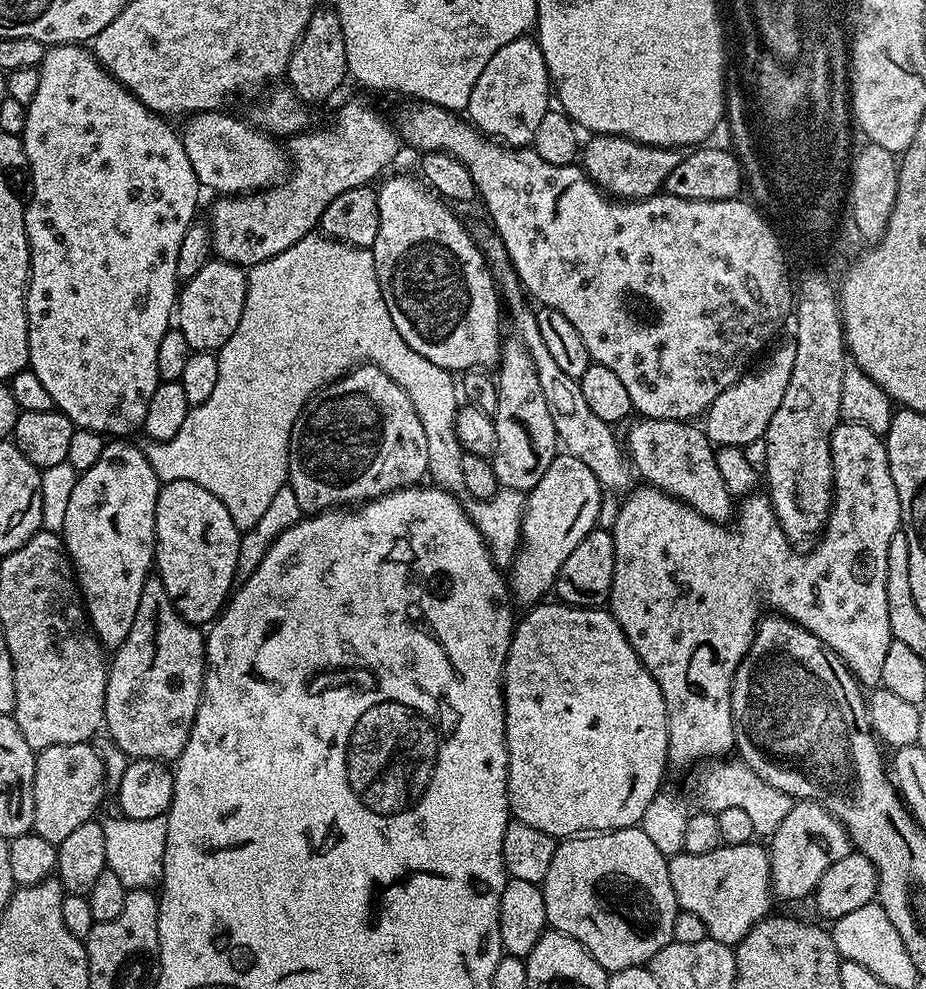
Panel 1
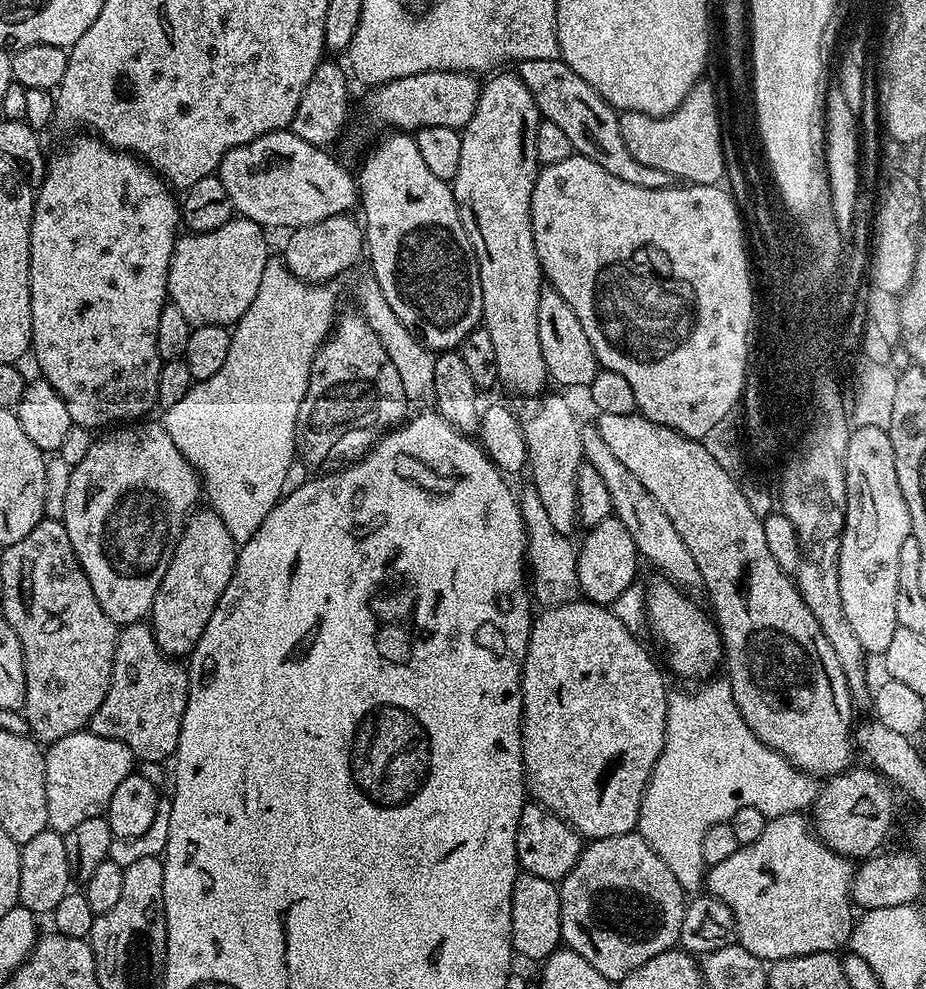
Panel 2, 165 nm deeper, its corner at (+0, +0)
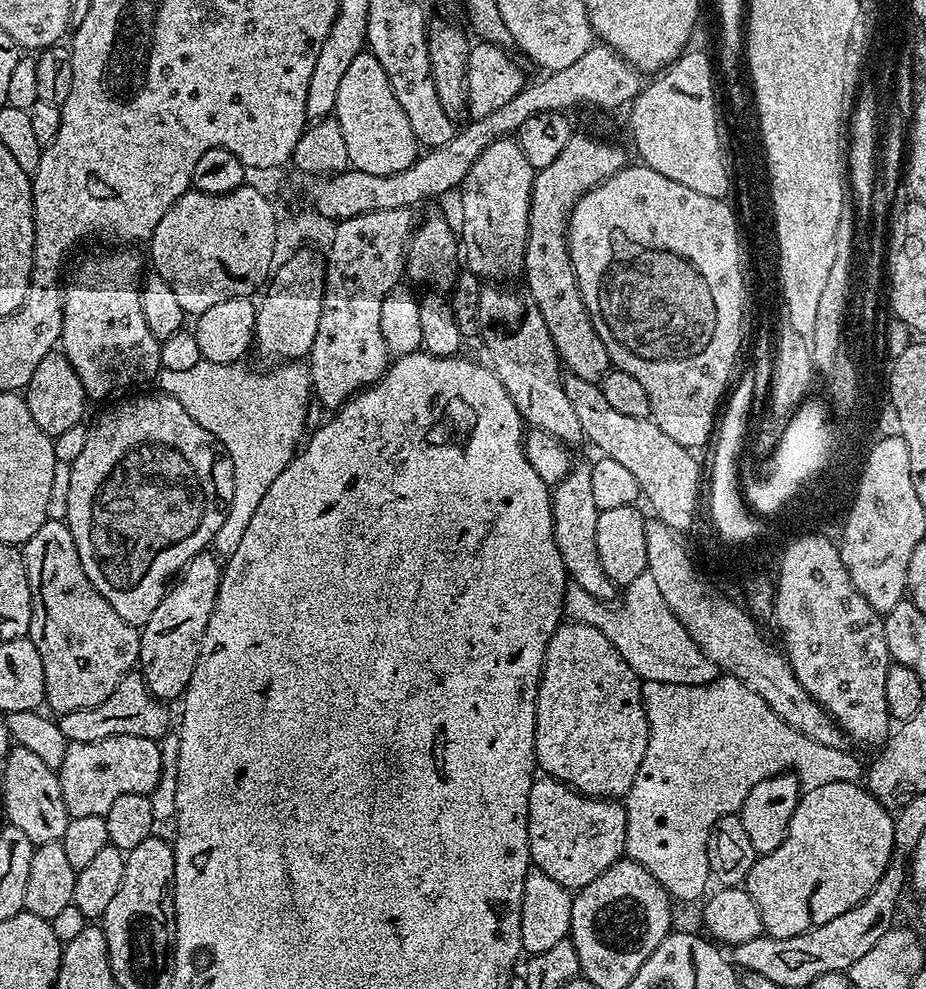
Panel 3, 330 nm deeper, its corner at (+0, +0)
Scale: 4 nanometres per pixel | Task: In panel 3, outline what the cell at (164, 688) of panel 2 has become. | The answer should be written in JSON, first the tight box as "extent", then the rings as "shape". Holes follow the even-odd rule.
{"extent":[58,674,168,744],"shape":[[[129,674],[122,678],[122,682],[118,682],[114,694],[110,694],[106,702],[87,710],[63,713],[58,723],[62,734],[73,744],[98,742],[111,736],[137,736],[160,742],[168,732],[168,708],[165,701],[153,696],[152,691],[144,685],[143,676]]]}

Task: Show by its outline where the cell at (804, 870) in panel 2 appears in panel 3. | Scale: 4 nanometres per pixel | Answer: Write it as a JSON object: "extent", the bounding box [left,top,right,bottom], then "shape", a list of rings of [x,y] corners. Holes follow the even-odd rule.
{"extent":[743,782,894,940],"shape":[[[850,782],[814,786],[807,789],[796,803],[782,846],[778,846],[778,850],[770,850],[770,854],[765,856],[757,855],[743,887],[747,888],[750,898],[754,898],[754,906],[758,906],[764,932],[776,940],[794,938],[838,918],[838,914],[846,914],[846,910],[865,900],[870,890],[874,890],[878,878],[882,878],[888,869],[894,855],[893,846],[893,813],[881,806],[867,787]]]}

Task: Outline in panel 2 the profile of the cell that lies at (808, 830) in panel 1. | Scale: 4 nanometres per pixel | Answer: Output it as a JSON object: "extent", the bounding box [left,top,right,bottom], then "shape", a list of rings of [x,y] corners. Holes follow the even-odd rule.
{"extent":[810,767,894,858],"shape":[[[849,767],[848,771],[840,772],[837,776],[829,776],[823,781],[821,790],[816,795],[816,803],[810,809],[810,820],[814,831],[827,848],[833,848],[838,855],[849,858],[867,858],[879,853],[892,828],[892,792],[894,788],[879,772],[871,767]]]}

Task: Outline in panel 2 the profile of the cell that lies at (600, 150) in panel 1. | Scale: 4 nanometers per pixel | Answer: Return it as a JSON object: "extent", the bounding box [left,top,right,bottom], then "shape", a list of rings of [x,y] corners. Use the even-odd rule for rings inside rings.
{"extent":[619,83,725,185],"shape":[[[696,83],[691,94],[669,116],[619,113],[622,142],[642,166],[654,166],[654,170],[662,170],[677,181],[688,184],[719,185],[725,179],[724,142],[720,112],[716,109],[716,92],[704,83]]]}

